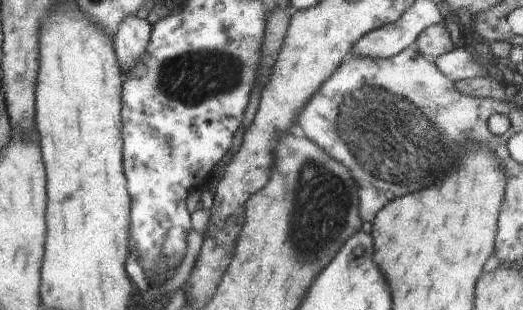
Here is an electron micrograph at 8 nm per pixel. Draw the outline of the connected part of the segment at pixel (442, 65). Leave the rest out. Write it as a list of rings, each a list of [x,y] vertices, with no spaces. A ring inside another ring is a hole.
[[[464,47],[453,49],[433,60],[434,65],[451,80],[487,77],[487,69],[480,65]]]

